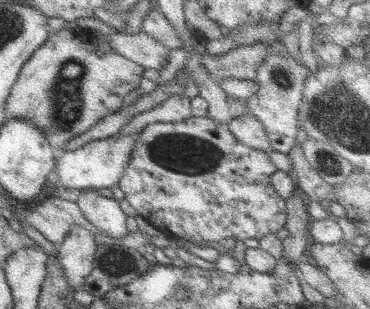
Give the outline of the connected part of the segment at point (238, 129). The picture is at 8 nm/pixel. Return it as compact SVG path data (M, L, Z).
M252 115L234 117L226 123L226 128L240 145L268 154L273 152L266 139L266 134L264 134L264 129Z

